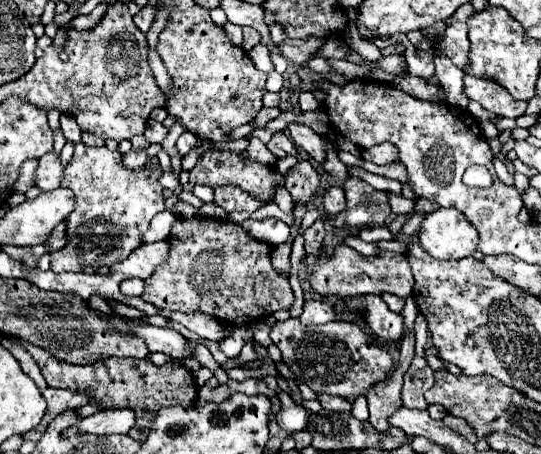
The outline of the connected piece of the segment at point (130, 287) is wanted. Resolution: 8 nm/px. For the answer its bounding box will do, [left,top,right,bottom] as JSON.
[121,278,143,296]

